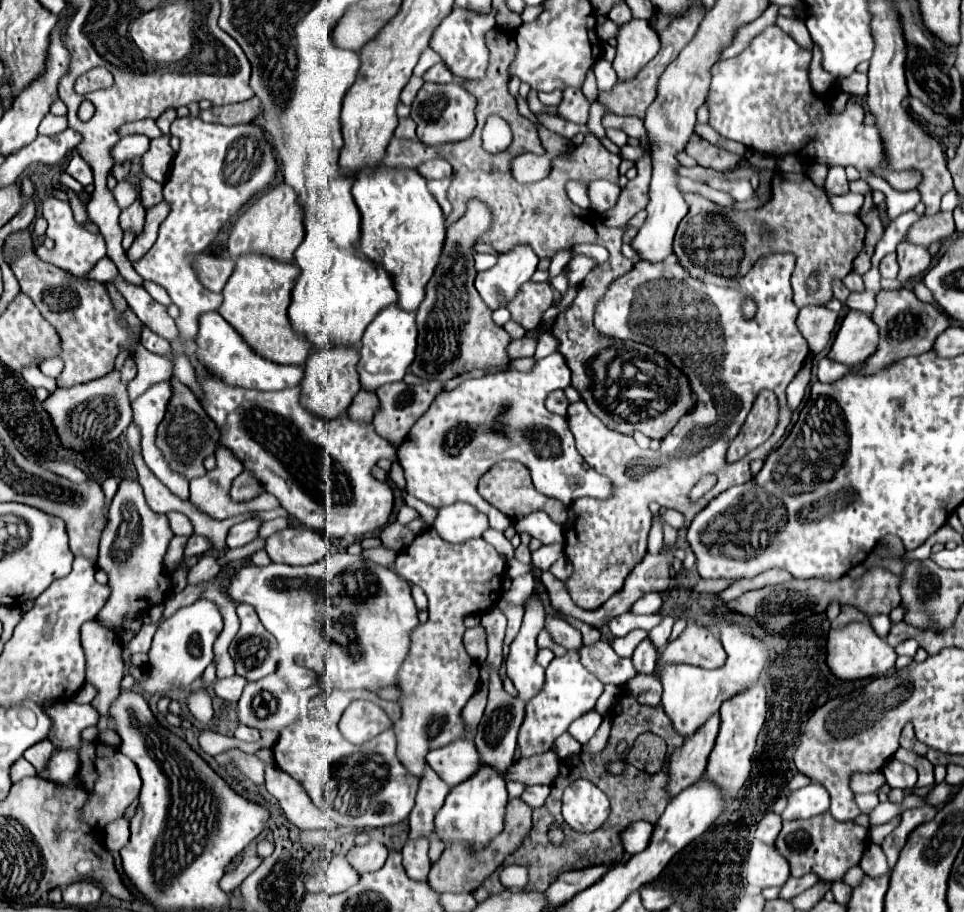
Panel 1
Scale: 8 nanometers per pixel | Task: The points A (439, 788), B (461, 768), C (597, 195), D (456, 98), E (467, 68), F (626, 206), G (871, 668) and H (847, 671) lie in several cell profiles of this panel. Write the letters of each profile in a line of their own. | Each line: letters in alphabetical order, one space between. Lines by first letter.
A
B
C
D
E
F
G H

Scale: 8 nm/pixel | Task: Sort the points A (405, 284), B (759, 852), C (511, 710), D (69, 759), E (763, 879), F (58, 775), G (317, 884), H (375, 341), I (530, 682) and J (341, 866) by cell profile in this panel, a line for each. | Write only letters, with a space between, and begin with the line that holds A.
A
B E
C
D F
G J
H
I

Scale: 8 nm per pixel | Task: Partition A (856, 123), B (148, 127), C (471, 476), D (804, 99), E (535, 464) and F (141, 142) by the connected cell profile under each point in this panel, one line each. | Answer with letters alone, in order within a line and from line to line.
A D
B
C E
F

